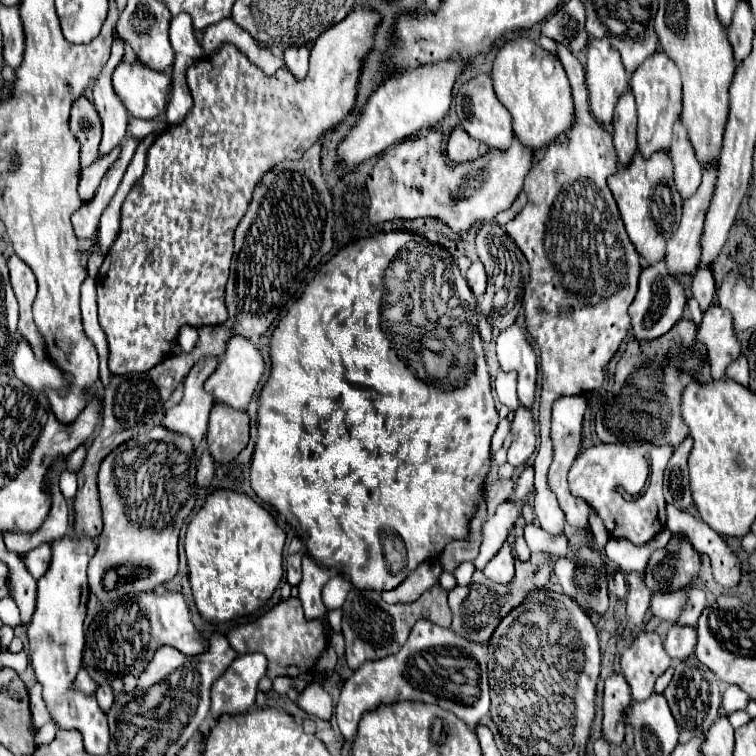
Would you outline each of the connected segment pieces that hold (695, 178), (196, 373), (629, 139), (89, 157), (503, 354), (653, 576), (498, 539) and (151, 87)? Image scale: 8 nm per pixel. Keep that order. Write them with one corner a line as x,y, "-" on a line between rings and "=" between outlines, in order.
680,119
674,123
674,137
672,137
672,147
670,147
670,157
672,157
672,163
674,163
676,187
678,187
680,195
686,199
700,187
704,167
696,159
694,147
690,145
688,131
686,131
686,127
=
218,361
196,363
184,379
184,399
176,407
168,409
164,417
164,427
178,435
190,437
194,447
198,447
206,435
208,415
214,405
214,399
210,393
202,389
202,385
216,369
216,365
=
628,89
614,111
614,145
618,153
618,161
622,165
628,165
638,149
636,145
636,101
632,95
632,89
=
78,97
72,103
72,133
80,141
80,163
88,167
98,157
98,145
102,135
100,117
86,97
=
518,323
498,333
496,353
502,369
518,371
518,399
524,407
532,407
536,395
538,361
530,341
524,335
524,329
=
672,539
666,547
664,561
646,573
646,585
652,593
670,593
682,589
682,585
692,585
700,567
702,561
694,547
686,539
=
504,501
500,507
498,507
496,515
490,517
484,527
482,527
482,545
480,545
480,553
478,553
478,559
474,561
476,569
482,571
484,565
494,557
494,553
502,547
504,539
506,539
506,533
510,529
510,525
516,521
518,517
518,509
512,501
=
120,63
114,71
114,91
126,111
136,119
156,119
164,113
170,73
136,63

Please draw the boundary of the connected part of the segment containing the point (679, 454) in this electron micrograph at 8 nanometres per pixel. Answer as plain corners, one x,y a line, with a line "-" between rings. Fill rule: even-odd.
686,437
676,449
672,459
668,461
668,467
664,471
664,499
672,503
678,509
686,509
692,505
692,495
690,495
690,485
688,485
688,453
692,447
692,439

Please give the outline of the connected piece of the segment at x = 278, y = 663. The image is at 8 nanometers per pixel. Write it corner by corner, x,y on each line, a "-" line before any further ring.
298,597
280,601
252,623
236,625
228,631
228,641
238,655
262,653
268,659
268,671
272,677
298,677
310,673
328,647
328,619
306,619

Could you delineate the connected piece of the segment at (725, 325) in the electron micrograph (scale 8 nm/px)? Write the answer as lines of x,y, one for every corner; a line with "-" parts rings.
712,305
708,311
704,311
704,319
698,327
698,343
706,345
712,379
722,379
726,367
740,355
732,317
726,309

